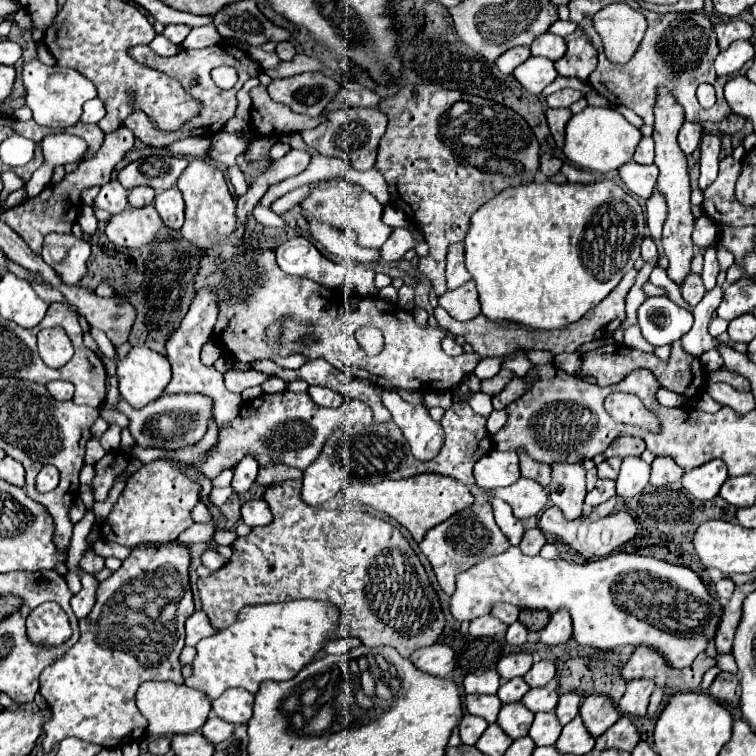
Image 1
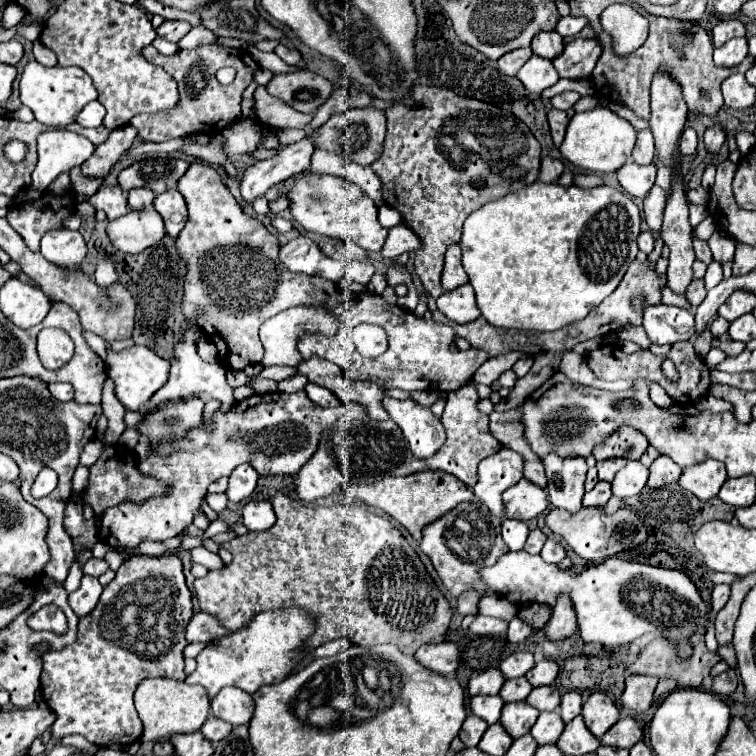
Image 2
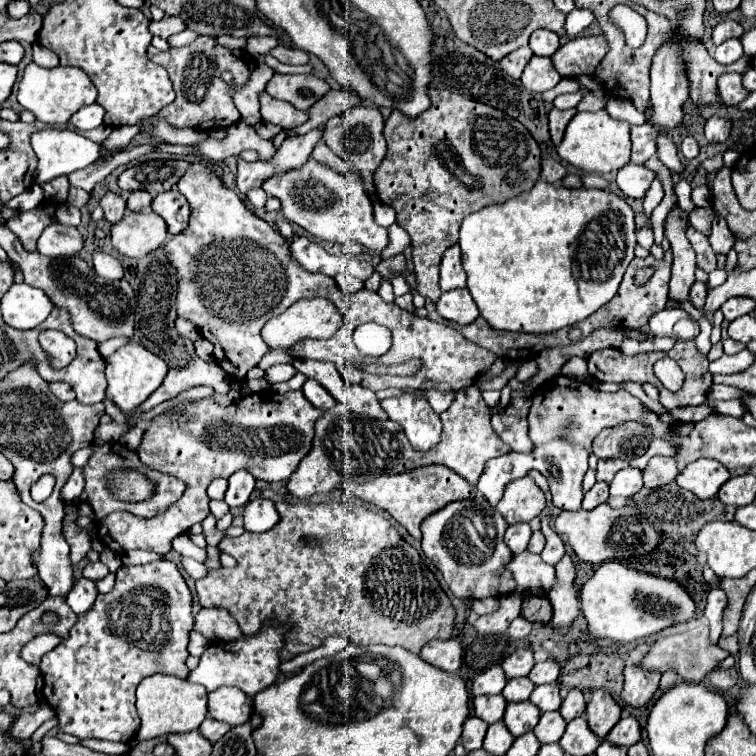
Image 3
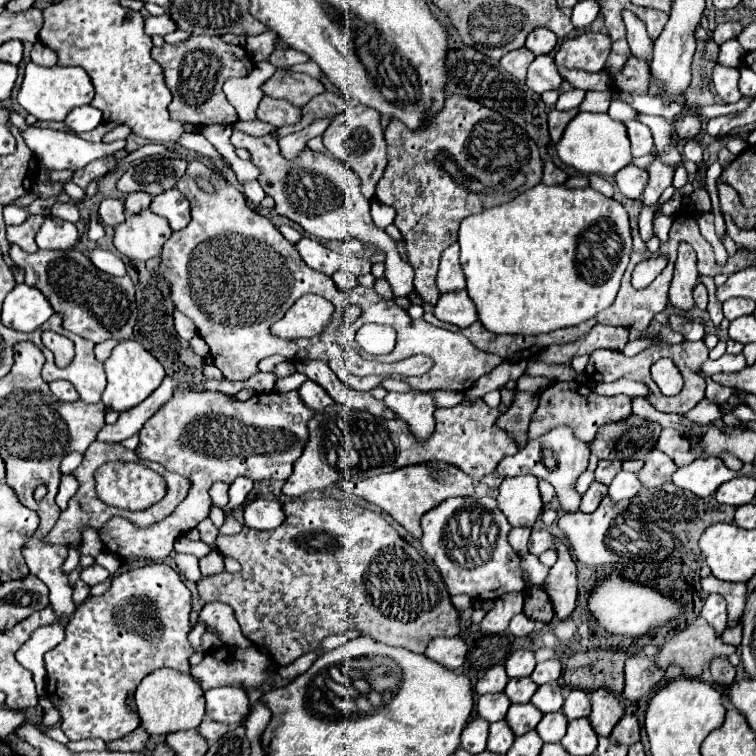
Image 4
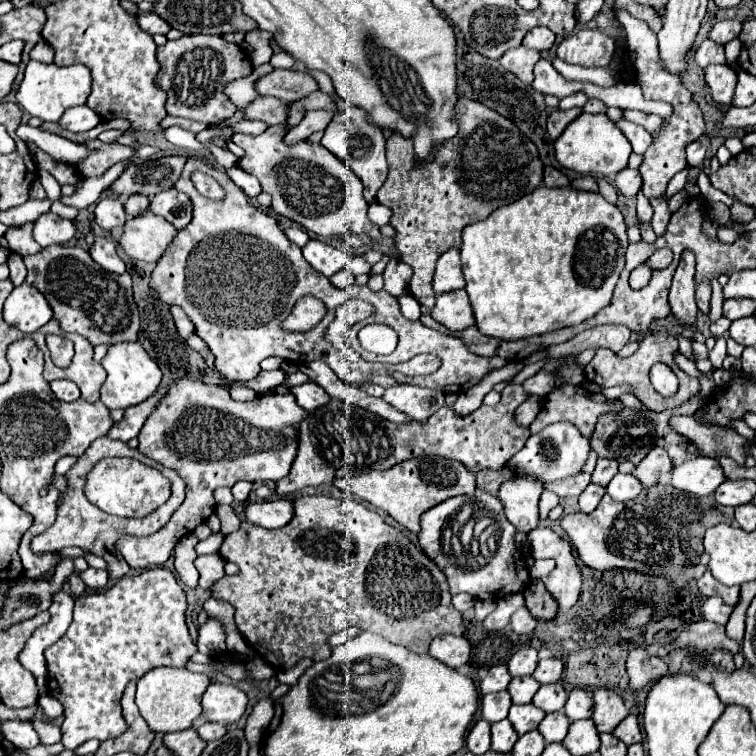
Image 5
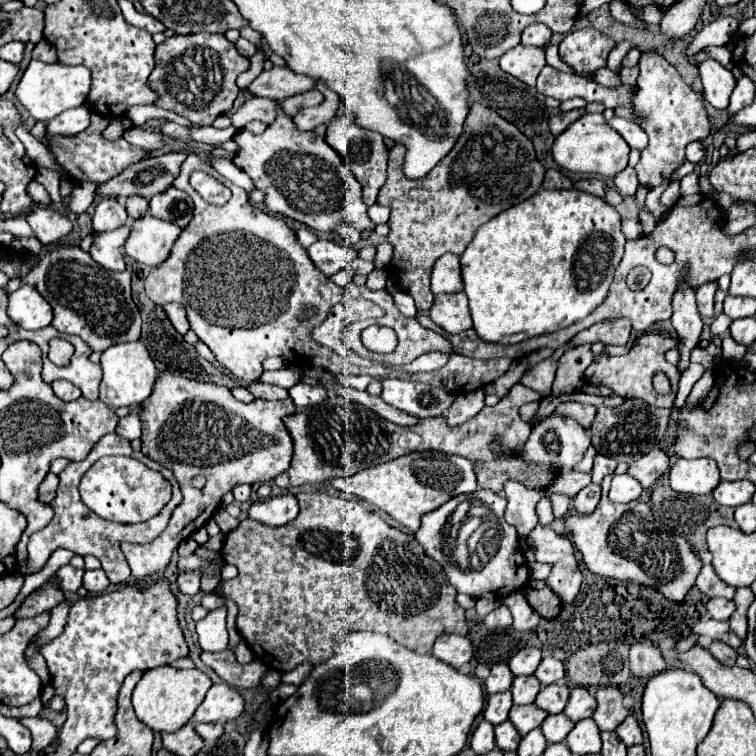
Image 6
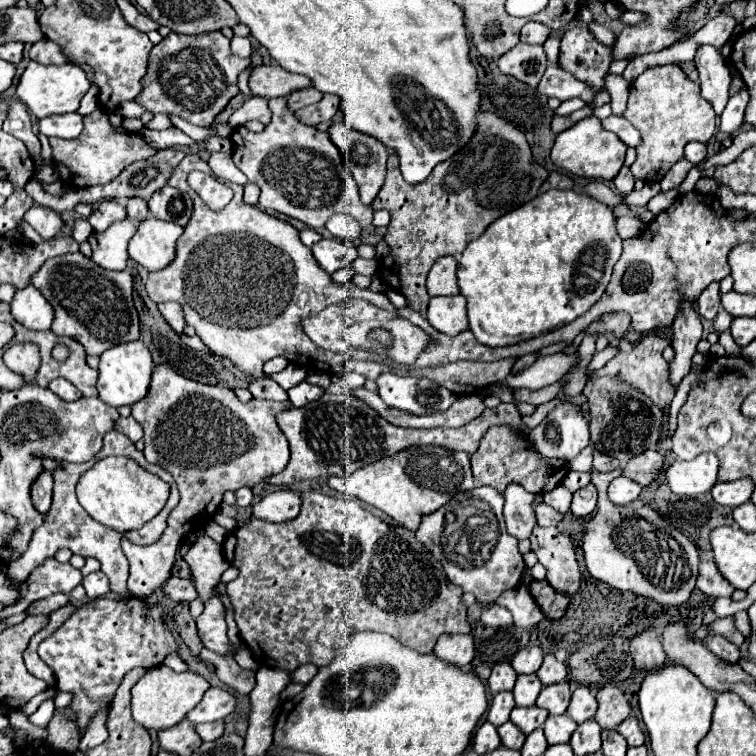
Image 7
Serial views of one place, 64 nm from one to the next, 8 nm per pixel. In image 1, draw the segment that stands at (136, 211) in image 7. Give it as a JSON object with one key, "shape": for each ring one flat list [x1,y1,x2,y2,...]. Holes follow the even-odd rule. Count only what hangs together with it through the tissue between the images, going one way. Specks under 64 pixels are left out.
{"shape":[[136,186,128,194,128,202,130,202,130,206,140,208,140,206,152,204,154,196,156,196,156,192,152,192,152,188,148,188,148,186]]}

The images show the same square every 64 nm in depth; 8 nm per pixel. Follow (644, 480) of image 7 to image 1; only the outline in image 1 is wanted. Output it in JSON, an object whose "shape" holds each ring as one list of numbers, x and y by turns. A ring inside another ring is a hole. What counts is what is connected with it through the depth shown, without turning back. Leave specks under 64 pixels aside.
{"shape":[[658,456,652,462,650,484,652,486,672,484,672,482,678,482,682,478,682,474,684,474,684,470,674,460,670,460,670,456]]}

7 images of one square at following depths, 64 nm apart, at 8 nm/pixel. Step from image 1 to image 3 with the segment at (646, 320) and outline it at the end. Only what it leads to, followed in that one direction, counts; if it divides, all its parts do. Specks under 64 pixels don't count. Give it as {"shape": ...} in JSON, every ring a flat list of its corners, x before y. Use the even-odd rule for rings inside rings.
{"shape":[[660,310,654,312,648,320,648,334,654,338,674,338,674,340,692,340,699,333,698,323,684,310]]}

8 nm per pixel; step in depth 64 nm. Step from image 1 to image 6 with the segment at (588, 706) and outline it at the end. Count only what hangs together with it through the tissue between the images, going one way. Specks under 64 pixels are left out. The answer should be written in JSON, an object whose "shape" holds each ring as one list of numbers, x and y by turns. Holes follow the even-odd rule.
{"shape":[[598,688,596,700,598,708,592,718,598,724,600,732,616,730,622,720,630,714,628,708,622,704,622,692,618,688]]}

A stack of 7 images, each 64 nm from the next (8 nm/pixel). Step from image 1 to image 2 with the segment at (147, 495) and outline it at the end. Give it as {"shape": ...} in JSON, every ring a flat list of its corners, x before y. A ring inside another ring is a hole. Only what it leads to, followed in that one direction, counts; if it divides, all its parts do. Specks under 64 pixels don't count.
{"shape":[[306,392,254,394,252,398,238,402,228,414,216,412,212,432,206,432,202,424,196,432,190,432,184,442,160,444,148,460,138,464,144,476,164,482,166,492,140,504,126,500,124,504,108,508,100,522,100,540,108,542,110,546,118,544,124,548,134,548,142,540,162,542,178,536,188,524,192,524,194,512,200,508,208,486,216,478,230,476,232,470,244,462,252,464,260,476,296,474,318,450,322,432,332,428,338,418,366,420,368,412,360,404,320,408,306,396]]}

